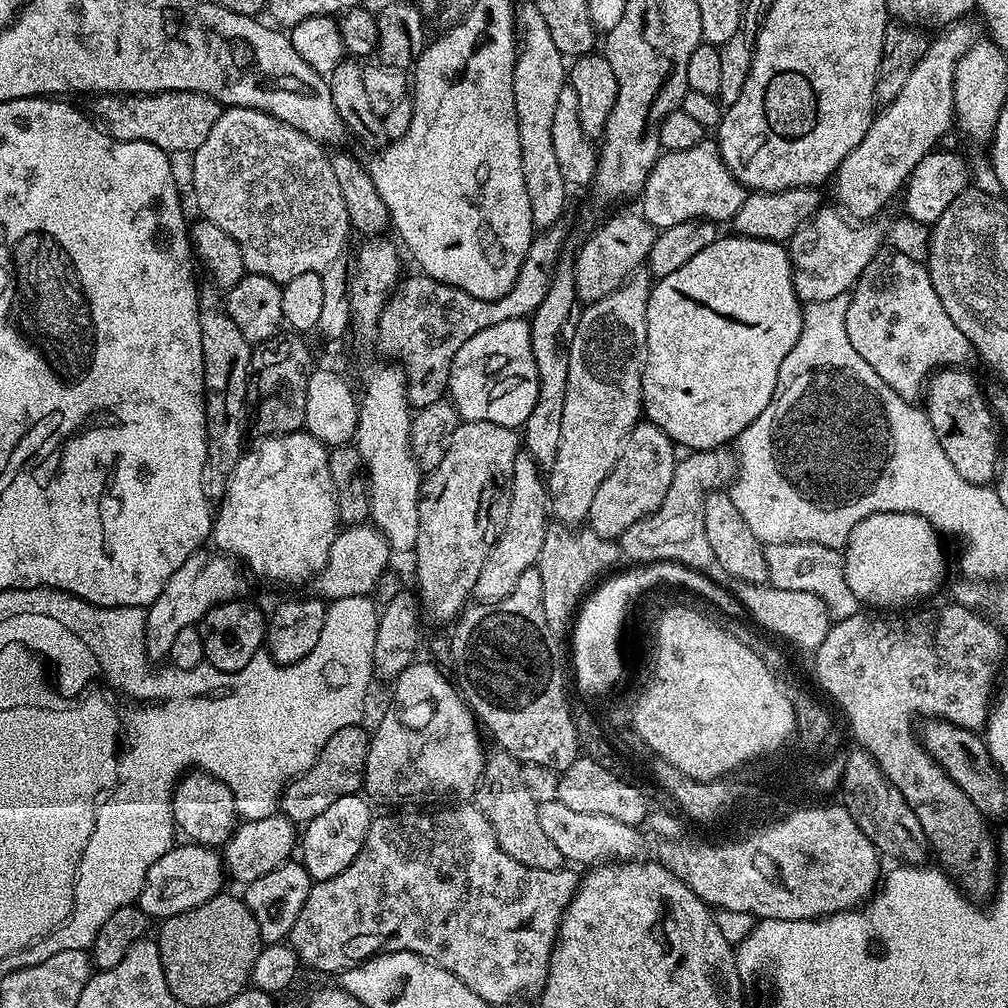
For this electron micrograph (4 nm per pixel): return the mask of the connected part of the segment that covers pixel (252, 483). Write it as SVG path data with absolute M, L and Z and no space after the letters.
M308 430L291 432L285 436L270 436L261 439L259 443L260 445L257 448L250 449L251 447L249 447L241 455L238 466L234 466L232 477L228 483L228 489L224 492L224 499L219 501L218 511L214 516L212 535L210 537L211 543L219 551L223 552L225 556L231 556L233 560L243 565L249 573L252 571L260 580L269 580L272 584L304 584L307 580L309 583L309 581L320 573L322 566L326 564L326 558L330 554L330 546L334 542L338 529L341 527L340 515L336 509L334 482L330 478L329 449L313 433L311 436Z

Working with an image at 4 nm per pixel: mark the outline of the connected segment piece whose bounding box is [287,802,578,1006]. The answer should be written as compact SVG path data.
M472 802L457 804L460 804L457 808L440 808L437 812L392 810L389 811L392 812L389 816L377 815L366 834L366 842L362 842L362 850L358 850L358 858L354 858L354 862L350 862L350 866L342 870L342 874L334 874L334 878L313 883L298 914L298 922L294 922L292 933L287 939L287 943L291 944L305 969L308 967L316 972L339 974L380 952L417 952L422 958L442 966L442 970L450 970L454 978L470 986L470 990L474 990L474 994L478 994L478 998L482 998L490 1006L508 1006L513 1001L532 995L535 997L544 991L548 963L552 957L552 949L556 946L556 936L560 933L560 920L572 901L572 895L576 893L578 876L575 876L572 873L575 871L568 866L562 866L558 870L534 870L530 866L522 866L522 862L514 862L514 858L510 858L510 854L506 854L502 846L498 846L494 830L483 810Z

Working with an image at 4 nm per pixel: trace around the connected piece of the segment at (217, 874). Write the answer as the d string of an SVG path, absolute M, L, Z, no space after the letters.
M191 842L177 843L166 854L158 858L158 862L154 862L149 868L144 885L140 890L138 897L138 907L141 908L150 918L157 916L157 921L163 922L169 920L174 914L182 914L186 910L190 910L194 906L202 906L202 902L206 902L210 898L221 895L220 888L226 881L226 869L224 861L219 851L206 848L202 844L193 844Z

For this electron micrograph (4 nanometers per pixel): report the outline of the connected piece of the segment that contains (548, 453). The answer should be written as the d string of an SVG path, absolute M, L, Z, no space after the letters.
M568 258L561 259L552 274L550 290L546 290L546 298L542 298L542 306L538 306L538 310L530 317L534 366L538 366L538 402L534 402L534 410L530 410L530 418L526 418L526 422L522 425L522 444L541 466L550 466L554 458L558 458L558 441L562 438L562 409L566 407L566 378L570 378L570 346L578 330L581 311L582 305L576 299L573 261Z

